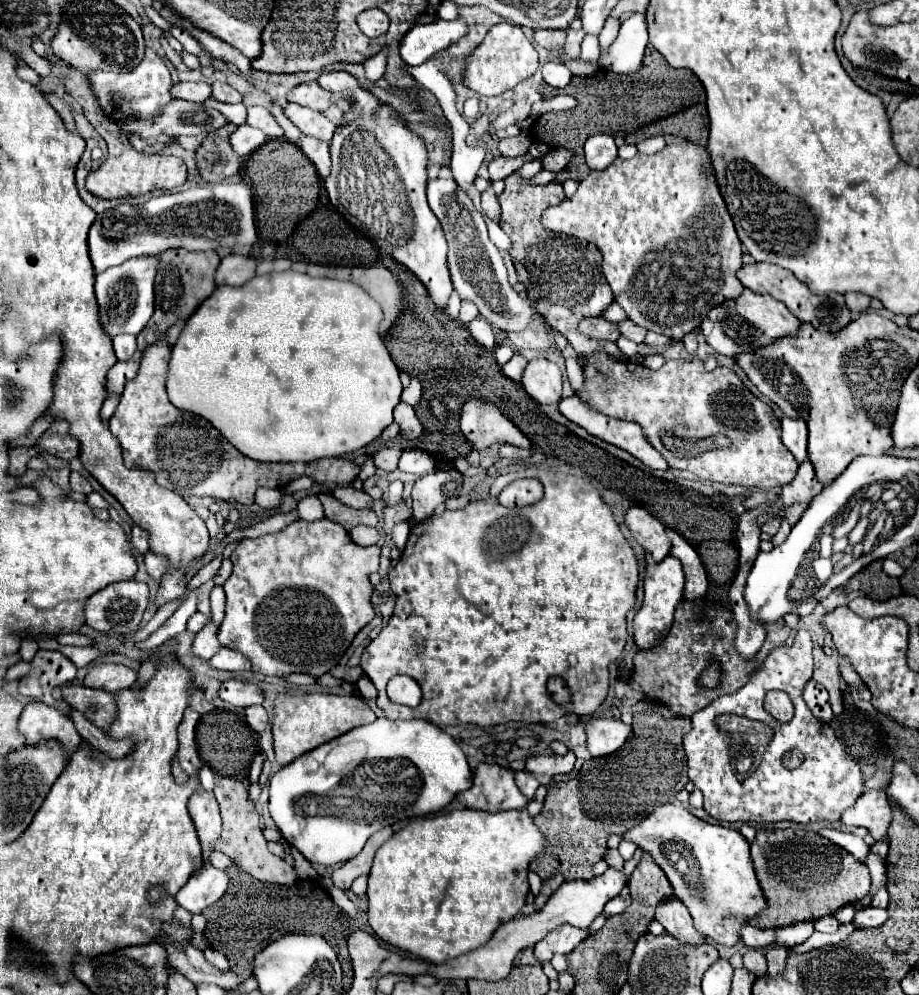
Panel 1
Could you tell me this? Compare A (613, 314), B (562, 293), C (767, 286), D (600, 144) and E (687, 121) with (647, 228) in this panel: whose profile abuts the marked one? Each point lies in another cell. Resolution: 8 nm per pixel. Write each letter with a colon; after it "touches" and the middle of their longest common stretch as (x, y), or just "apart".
A: touches (623, 307)
B: touches (582, 240)
C: touches (738, 277)
D: touches (606, 167)
E: touches (696, 143)

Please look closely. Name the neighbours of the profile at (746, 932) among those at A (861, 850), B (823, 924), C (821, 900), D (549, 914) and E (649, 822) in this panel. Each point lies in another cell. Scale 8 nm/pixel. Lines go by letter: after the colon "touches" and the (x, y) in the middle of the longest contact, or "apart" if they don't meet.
A: apart
B: apart
C: touches (760, 927)
D: apart
E: touches (739, 930)

